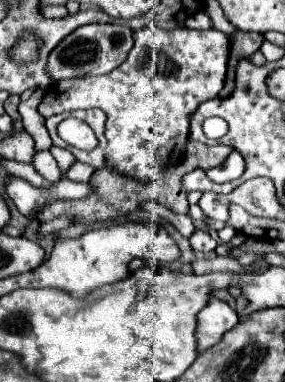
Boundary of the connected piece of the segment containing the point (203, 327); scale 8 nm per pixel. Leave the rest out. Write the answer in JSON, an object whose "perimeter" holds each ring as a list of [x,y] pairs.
{"perimeter":[[[210,295],[206,307],[196,315],[196,341],[198,353],[216,345],[226,331],[238,323],[238,313],[222,299]]]}

